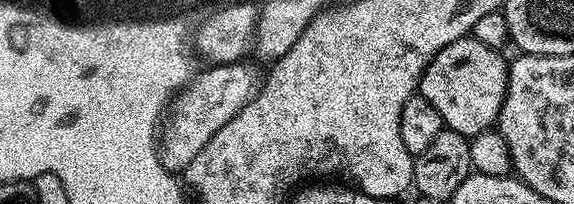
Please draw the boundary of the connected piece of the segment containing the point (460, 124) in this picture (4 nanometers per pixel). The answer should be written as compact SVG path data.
M473 37L452 41L426 67L420 80L420 93L440 113L449 130L467 137L489 131L497 124L506 96L508 65L501 54L488 45L480 45Z

